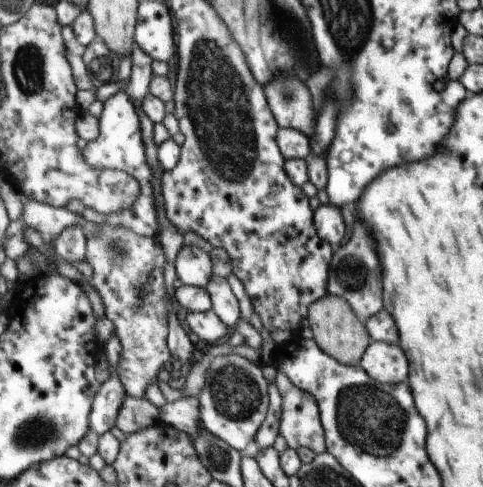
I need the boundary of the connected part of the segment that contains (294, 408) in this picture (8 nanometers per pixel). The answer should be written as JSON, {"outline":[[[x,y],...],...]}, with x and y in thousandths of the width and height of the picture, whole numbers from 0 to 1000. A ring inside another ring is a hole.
{"outline":[[[576,762],[567,780],[586,819],[578,893],[602,922],[636,918],[652,934],[675,926],[671,881],[652,815],[611,795],[590,762]]]}

